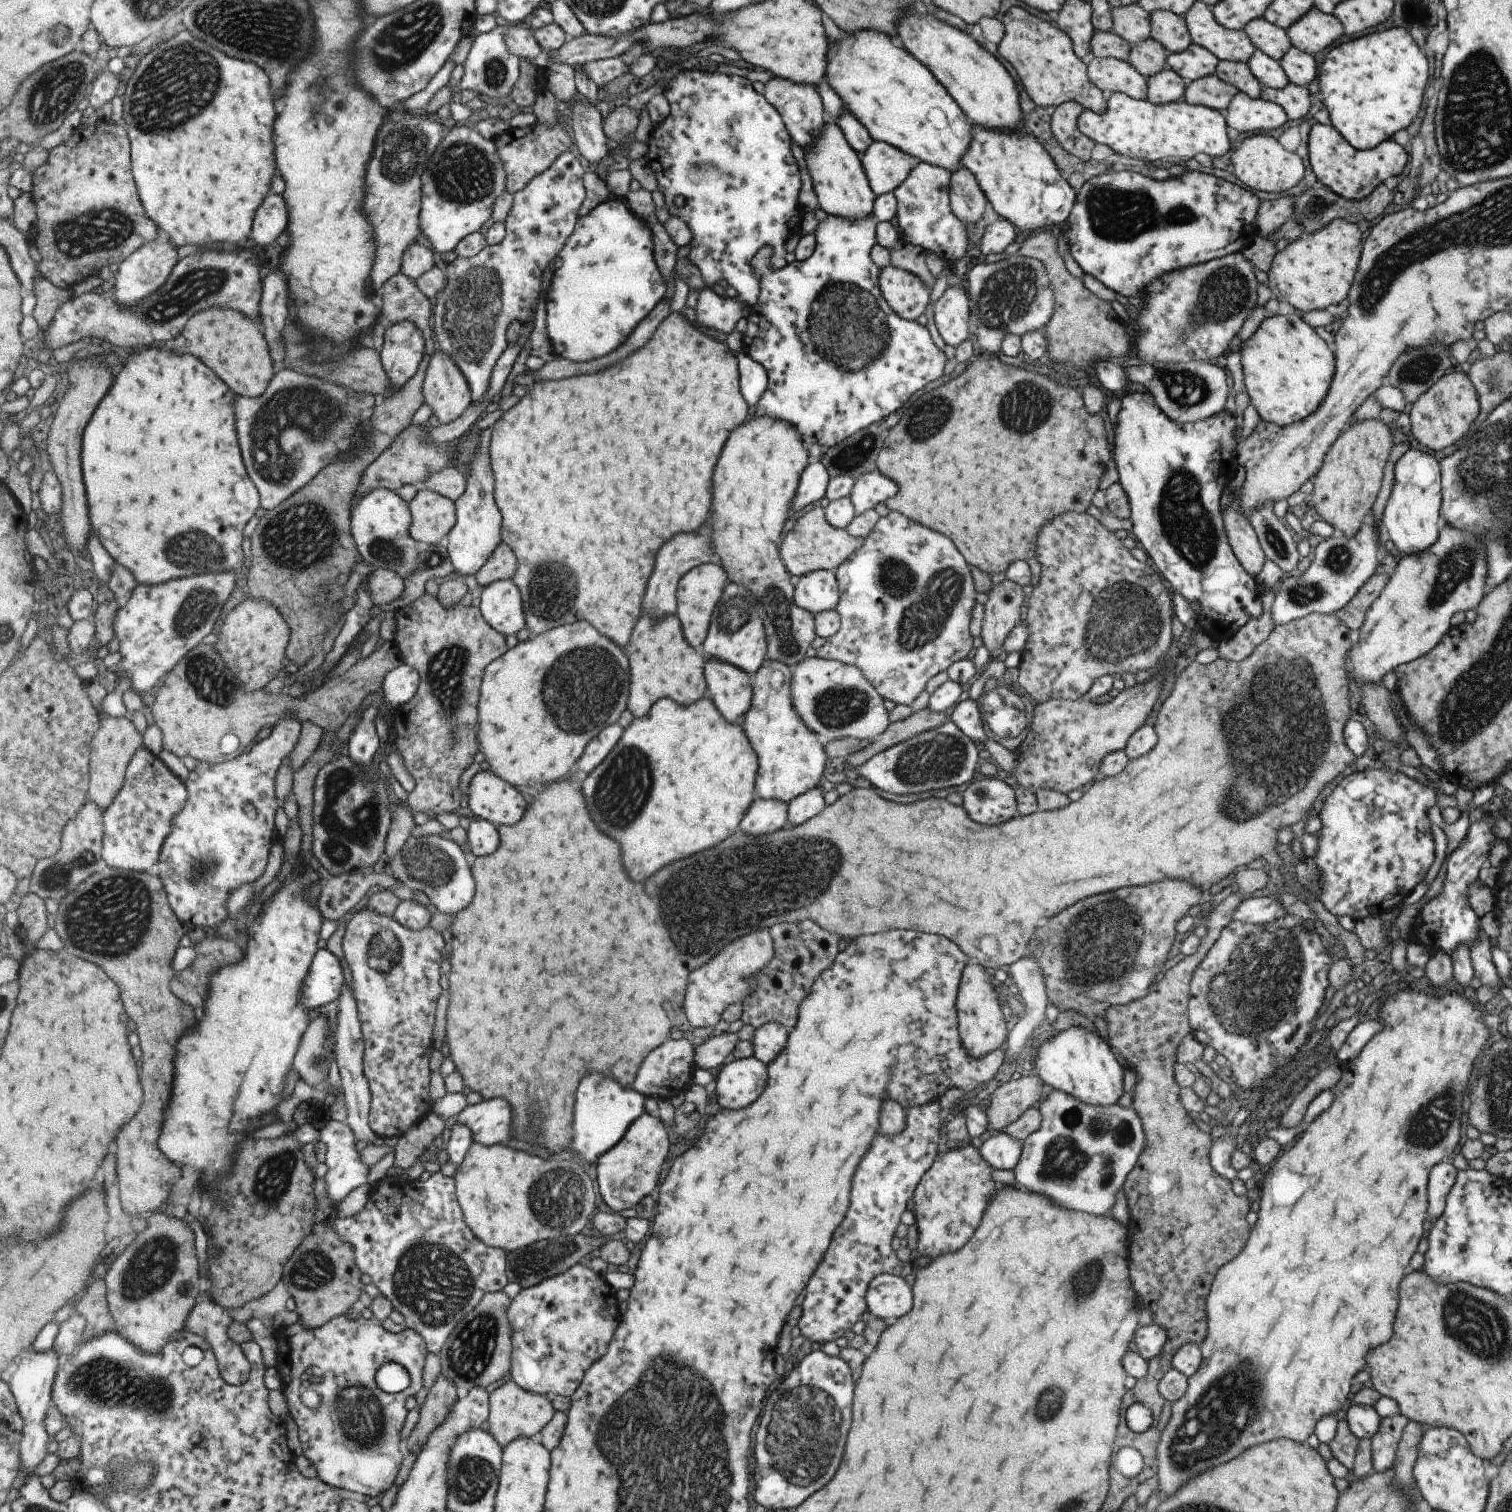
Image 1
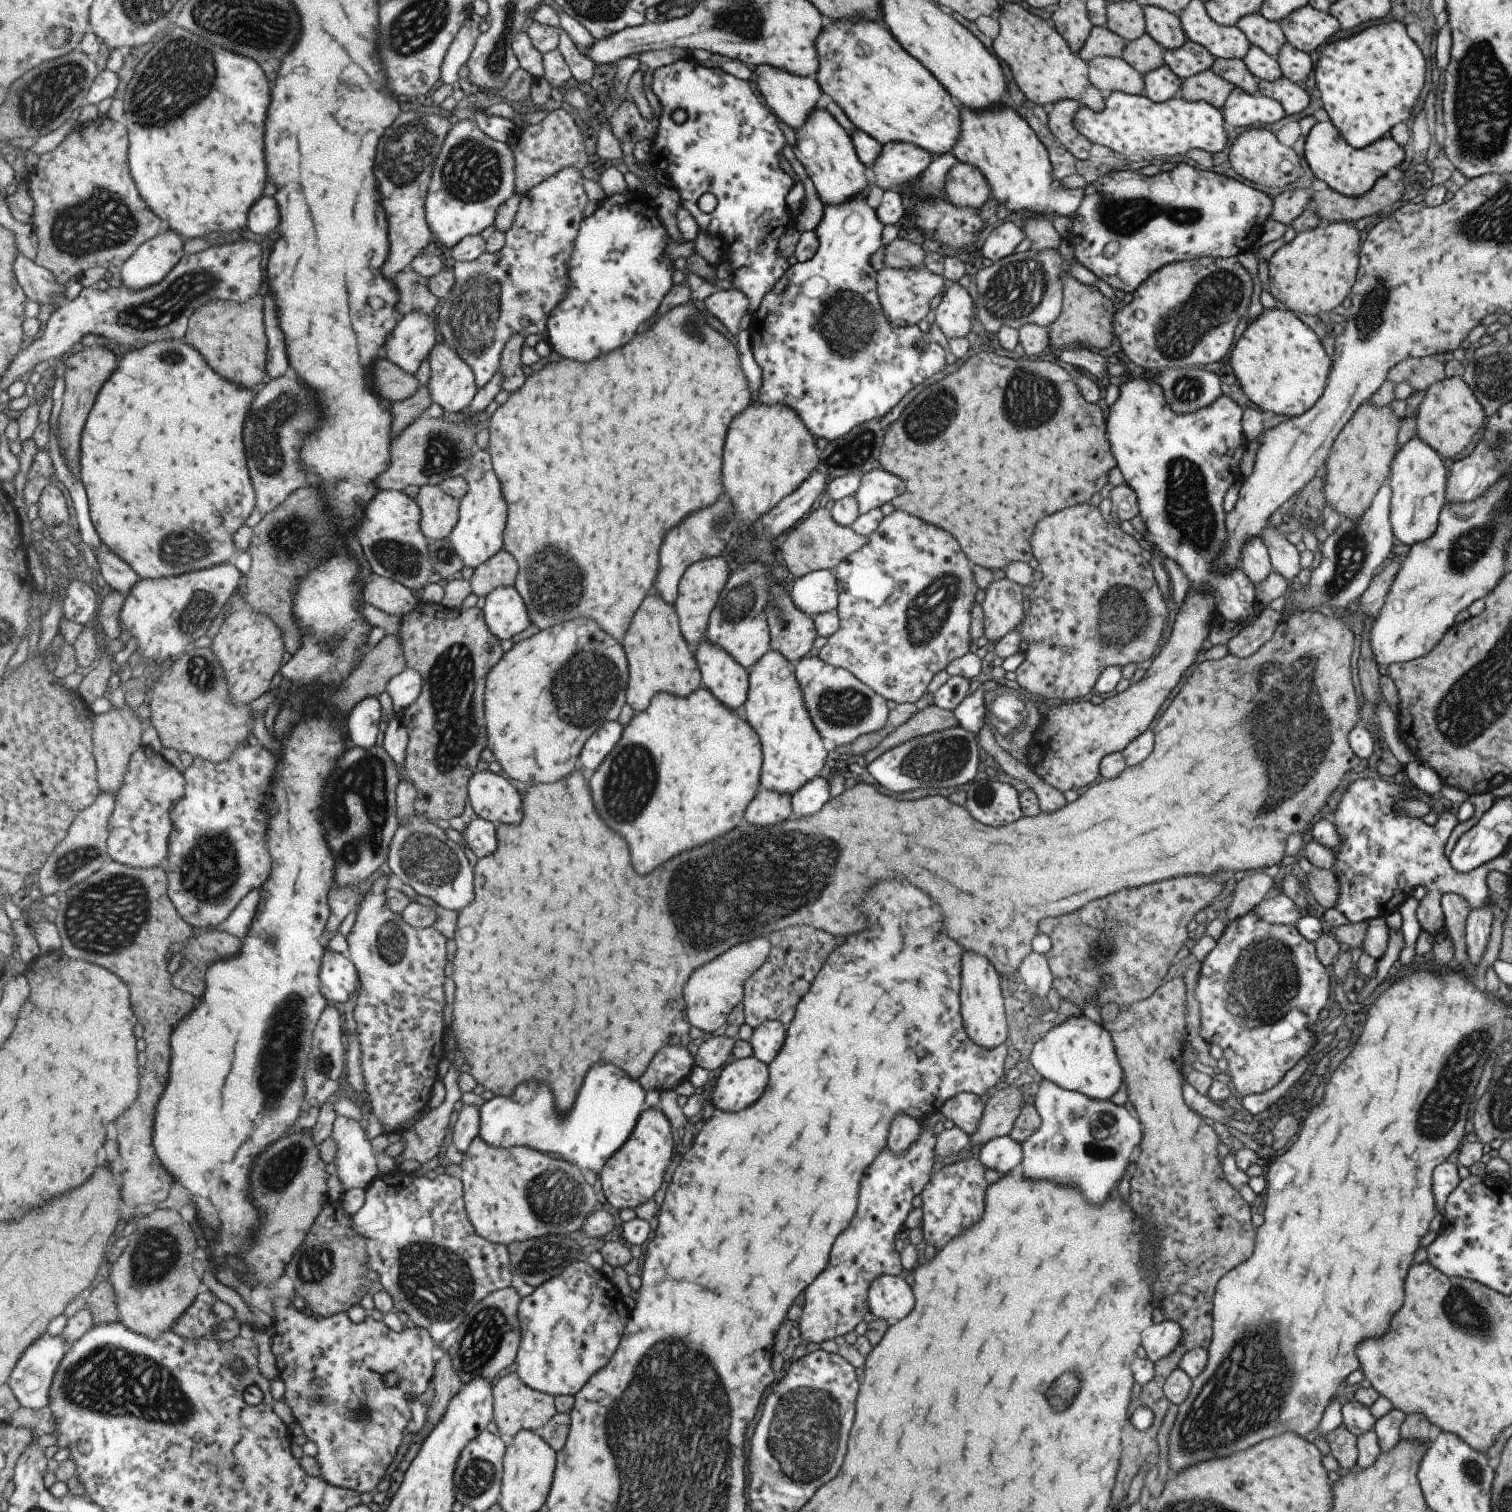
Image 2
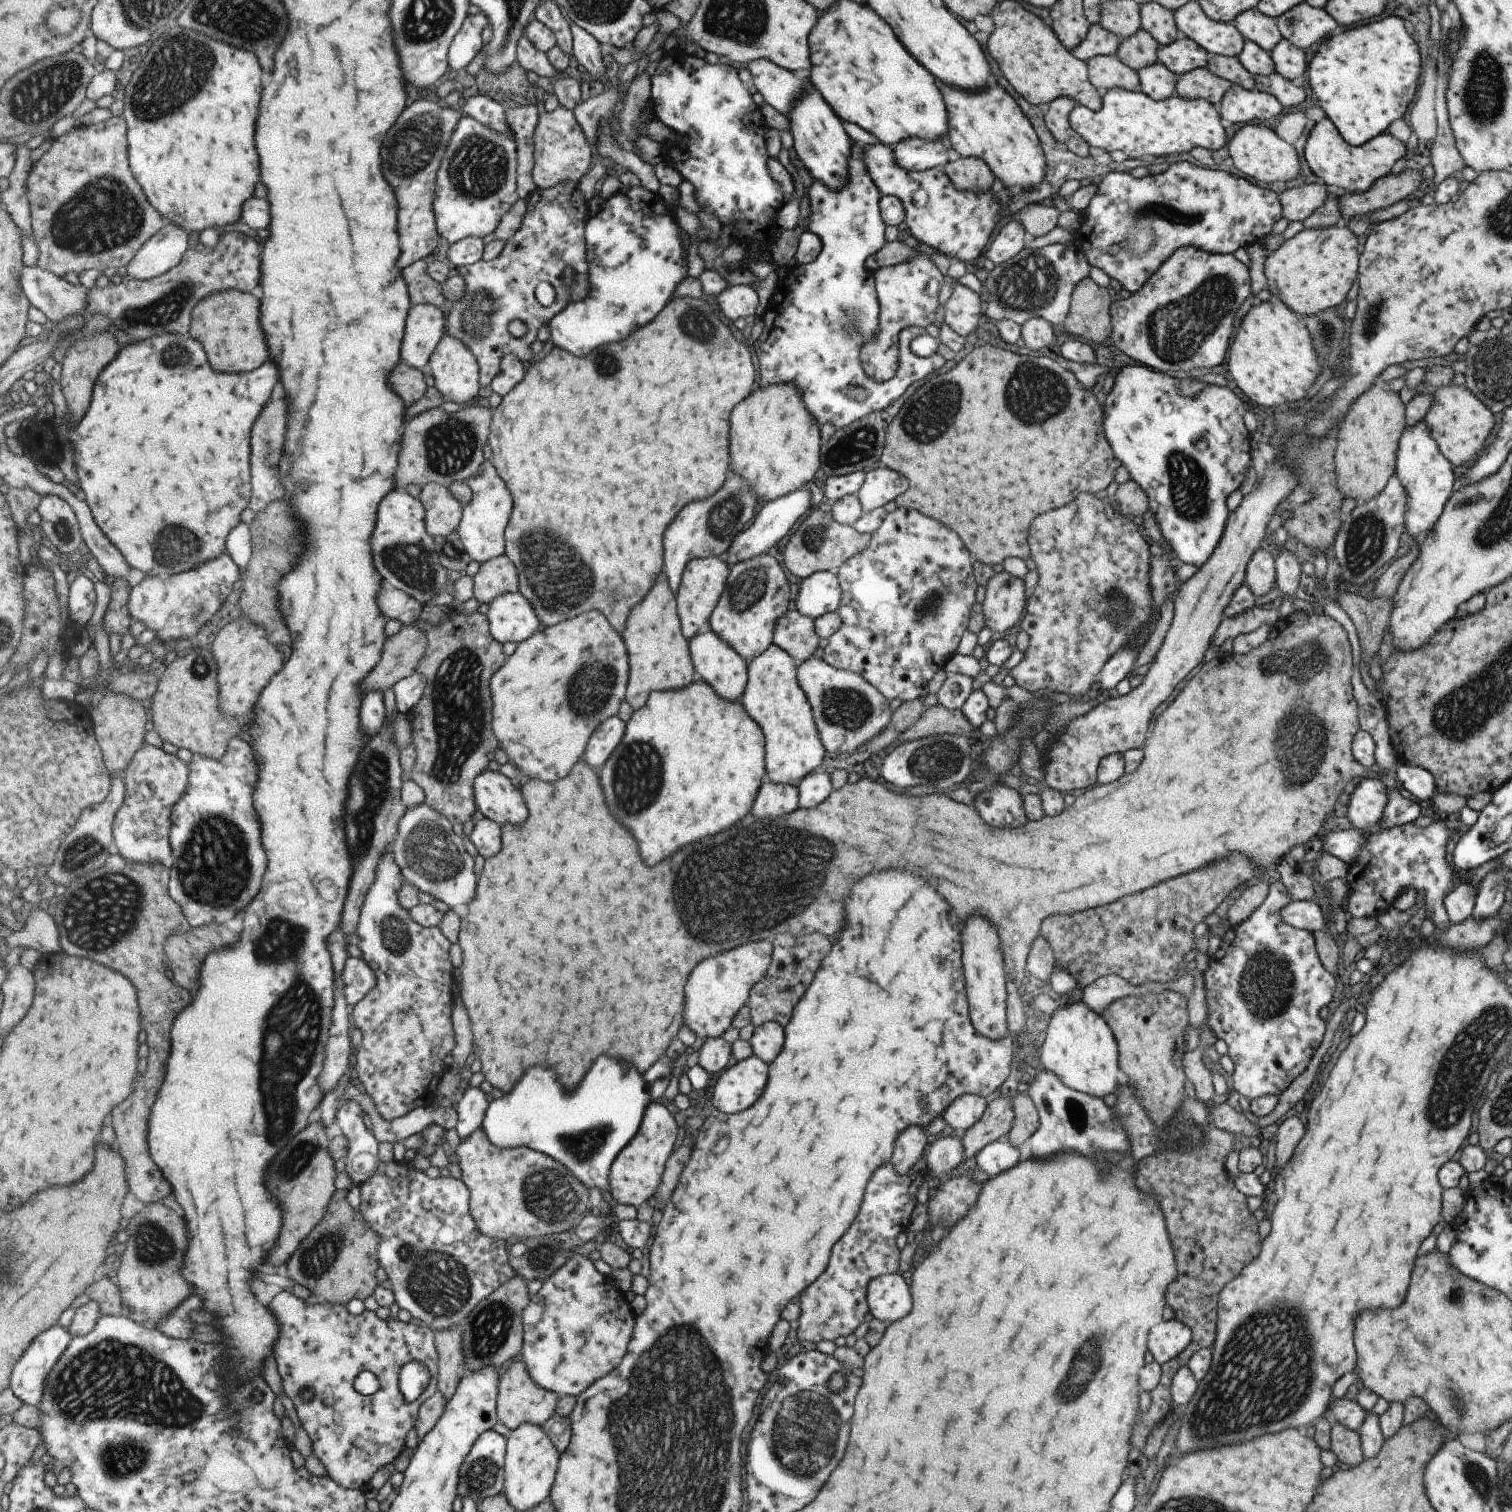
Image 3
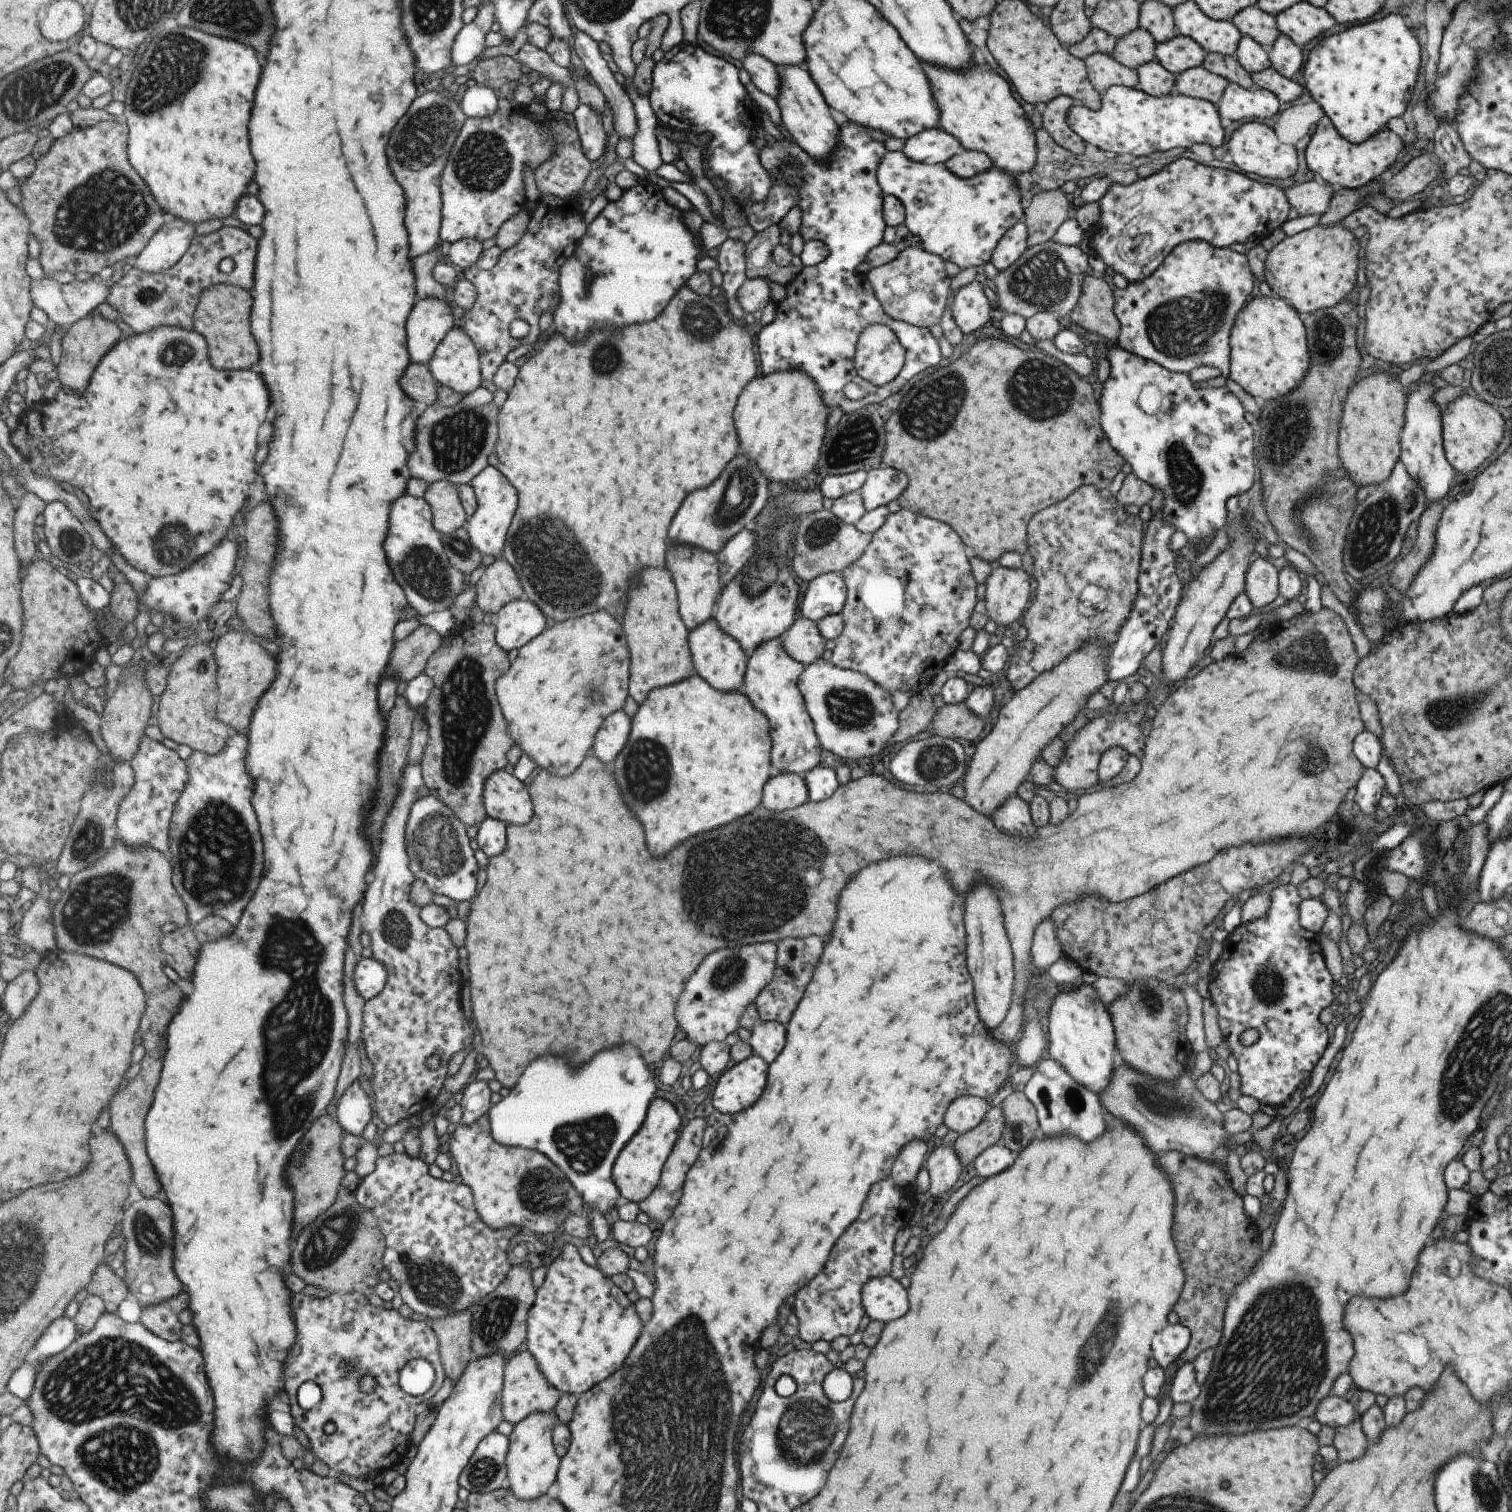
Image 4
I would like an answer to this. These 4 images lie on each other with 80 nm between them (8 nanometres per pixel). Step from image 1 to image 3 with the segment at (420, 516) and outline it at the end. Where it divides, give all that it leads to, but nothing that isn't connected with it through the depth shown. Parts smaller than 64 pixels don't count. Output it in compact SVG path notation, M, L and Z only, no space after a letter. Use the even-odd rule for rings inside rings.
M441 483L426 484L419 498L426 506L426 527L434 537L446 537L458 530L465 506L450 487Z

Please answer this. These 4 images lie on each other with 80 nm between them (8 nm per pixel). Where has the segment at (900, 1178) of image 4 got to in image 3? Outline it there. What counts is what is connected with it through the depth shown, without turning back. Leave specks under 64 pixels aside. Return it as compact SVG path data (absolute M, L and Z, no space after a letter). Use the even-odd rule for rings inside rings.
M907 1128L907 1132L899 1134L895 1140L895 1150L890 1165L898 1175L907 1175L914 1165L922 1158L923 1148L930 1138L923 1129Z

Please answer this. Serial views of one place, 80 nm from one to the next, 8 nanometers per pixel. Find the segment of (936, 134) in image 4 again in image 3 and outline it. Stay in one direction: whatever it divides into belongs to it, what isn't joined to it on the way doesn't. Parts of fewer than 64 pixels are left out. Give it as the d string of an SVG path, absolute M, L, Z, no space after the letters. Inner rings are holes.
M909 137L892 144L891 148L896 163L905 170L922 171L942 166L948 161L949 150L938 140Z

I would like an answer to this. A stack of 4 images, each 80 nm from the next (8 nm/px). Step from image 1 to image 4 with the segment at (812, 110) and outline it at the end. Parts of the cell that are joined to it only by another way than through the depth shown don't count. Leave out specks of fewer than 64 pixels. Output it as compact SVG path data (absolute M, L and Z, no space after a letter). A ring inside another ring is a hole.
M747 53L740 62L742 68L749 74L755 88L768 94L776 101L780 87L780 78L776 66L770 60L755 53Z

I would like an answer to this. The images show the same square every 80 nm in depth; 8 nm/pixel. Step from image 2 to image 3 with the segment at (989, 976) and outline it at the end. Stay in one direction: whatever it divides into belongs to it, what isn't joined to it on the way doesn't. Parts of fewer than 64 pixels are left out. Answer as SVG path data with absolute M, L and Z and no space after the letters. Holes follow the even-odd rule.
M973 914L965 920L961 932L961 962L968 1000L968 1013L973 1028L983 1036L998 1039L1009 1036L1005 1028L1006 970L1002 955L1002 941L989 920Z

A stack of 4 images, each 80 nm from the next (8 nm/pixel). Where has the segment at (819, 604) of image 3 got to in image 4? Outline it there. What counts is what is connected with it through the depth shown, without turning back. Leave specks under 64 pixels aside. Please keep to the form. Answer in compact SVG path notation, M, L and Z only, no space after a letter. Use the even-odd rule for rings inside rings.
M825 573L812 578L798 612L806 619L817 622L829 615L837 615L845 604L846 588L840 573Z

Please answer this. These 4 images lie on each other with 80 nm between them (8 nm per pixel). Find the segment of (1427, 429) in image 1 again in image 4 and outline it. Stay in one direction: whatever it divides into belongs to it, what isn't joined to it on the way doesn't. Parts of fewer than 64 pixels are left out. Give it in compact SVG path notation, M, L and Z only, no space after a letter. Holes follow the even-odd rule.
M1465 395L1442 410L1442 447L1451 468L1459 474L1473 472L1499 446L1505 434L1505 417L1494 406Z

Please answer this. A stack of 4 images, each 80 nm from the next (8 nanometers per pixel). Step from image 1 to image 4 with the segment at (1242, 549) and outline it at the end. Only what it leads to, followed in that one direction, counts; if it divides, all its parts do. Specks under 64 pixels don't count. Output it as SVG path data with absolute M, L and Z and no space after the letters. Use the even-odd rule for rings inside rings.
M1258 553L1247 567L1244 578L1244 593L1252 608L1264 608L1278 594L1278 571Z

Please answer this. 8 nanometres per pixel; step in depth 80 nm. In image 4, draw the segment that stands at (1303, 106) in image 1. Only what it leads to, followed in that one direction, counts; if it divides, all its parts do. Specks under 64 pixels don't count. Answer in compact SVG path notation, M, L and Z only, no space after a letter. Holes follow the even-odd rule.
M1270 66L1251 73L1250 77L1256 88L1272 92L1280 102L1291 102L1301 94L1301 86L1297 82L1284 77Z

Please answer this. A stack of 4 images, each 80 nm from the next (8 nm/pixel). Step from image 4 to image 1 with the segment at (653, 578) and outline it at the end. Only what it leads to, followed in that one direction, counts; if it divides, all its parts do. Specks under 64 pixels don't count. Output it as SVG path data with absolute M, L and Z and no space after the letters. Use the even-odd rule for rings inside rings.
M642 612L624 648L627 648L629 660L627 710L634 718L648 715L650 708L662 698L669 698L675 704L687 706L706 695L703 671L705 660L699 650L687 646L679 620L674 614L653 622L651 616Z

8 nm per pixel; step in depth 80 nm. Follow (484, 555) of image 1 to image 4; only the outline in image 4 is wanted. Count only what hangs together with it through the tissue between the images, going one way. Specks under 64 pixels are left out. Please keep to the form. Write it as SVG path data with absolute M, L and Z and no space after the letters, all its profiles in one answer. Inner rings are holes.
M491 465L472 480L471 486L476 492L479 508L470 519L468 518L465 528L470 532L473 544L483 554L496 559L502 558L510 535L510 526L515 518L515 512L519 508L519 492L507 475L504 475L497 466Z

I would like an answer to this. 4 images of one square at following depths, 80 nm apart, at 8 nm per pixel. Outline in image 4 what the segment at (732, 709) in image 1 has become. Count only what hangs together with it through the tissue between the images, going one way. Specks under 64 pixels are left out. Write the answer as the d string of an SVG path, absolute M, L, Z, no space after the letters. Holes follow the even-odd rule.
M713 616L704 620L697 627L688 632L688 647L692 662L692 669L707 684L721 692L737 691L741 689L746 669L747 654L740 644L725 634L716 623Z

